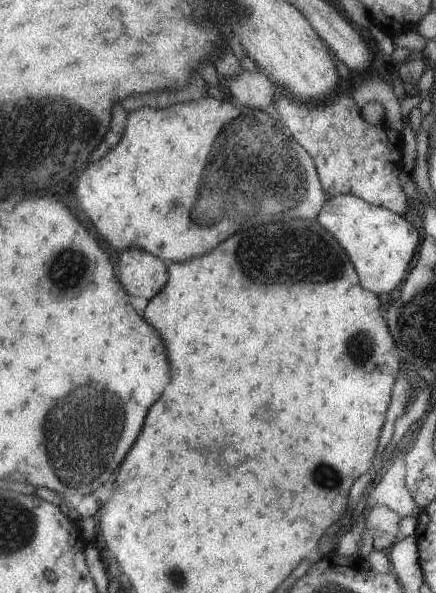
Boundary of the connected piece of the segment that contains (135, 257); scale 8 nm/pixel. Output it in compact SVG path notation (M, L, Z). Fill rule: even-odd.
M129 248L118 253L119 280L131 296L151 300L159 294L168 281L168 264L145 249Z

